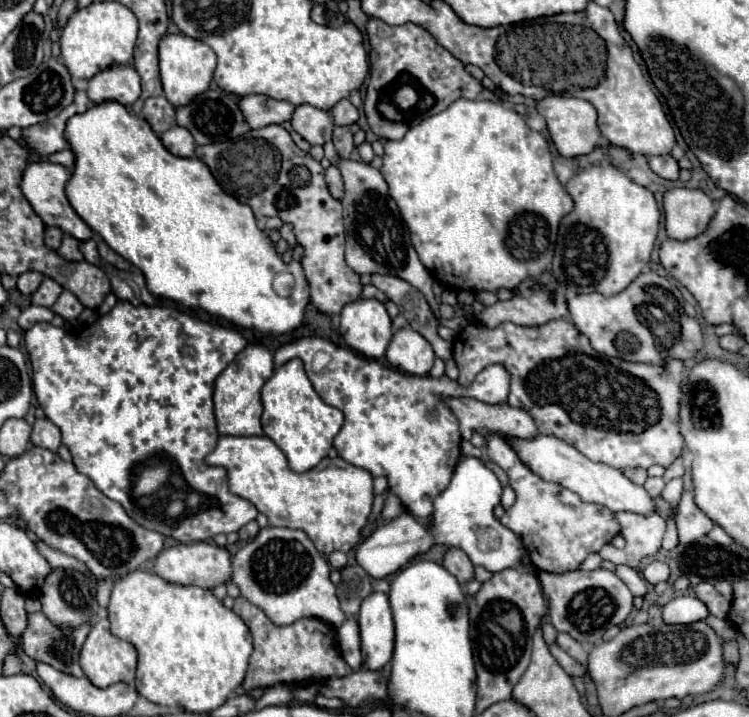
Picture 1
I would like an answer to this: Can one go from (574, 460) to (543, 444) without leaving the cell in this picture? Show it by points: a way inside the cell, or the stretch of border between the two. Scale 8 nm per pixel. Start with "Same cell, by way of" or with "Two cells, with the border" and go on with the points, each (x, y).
Same cell, by way of (564, 463)

